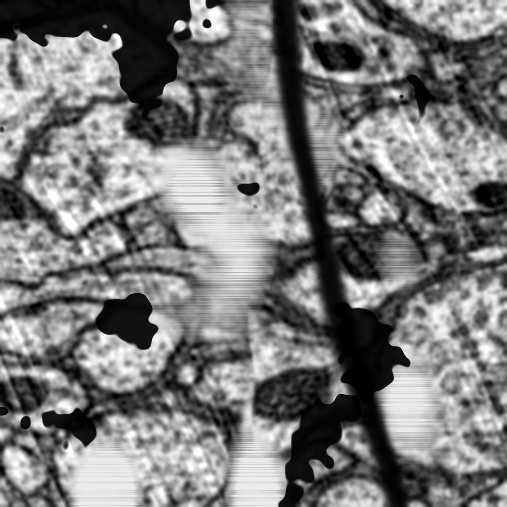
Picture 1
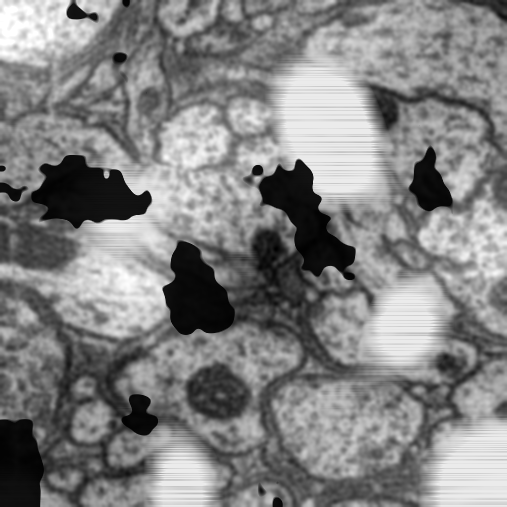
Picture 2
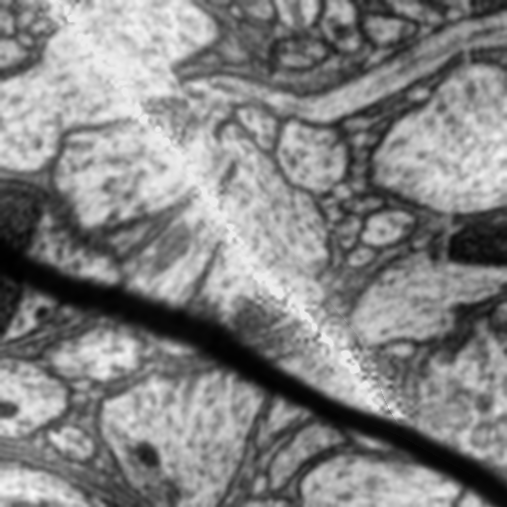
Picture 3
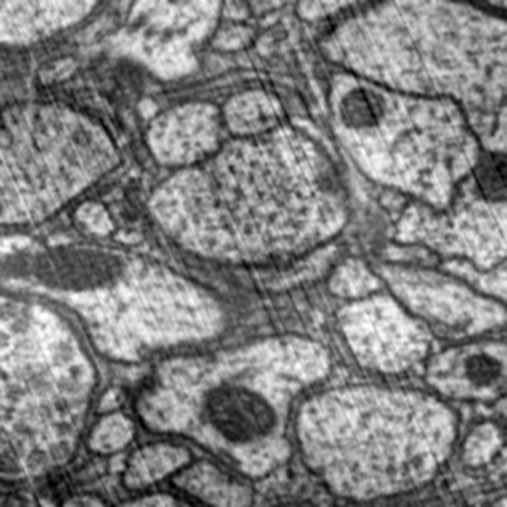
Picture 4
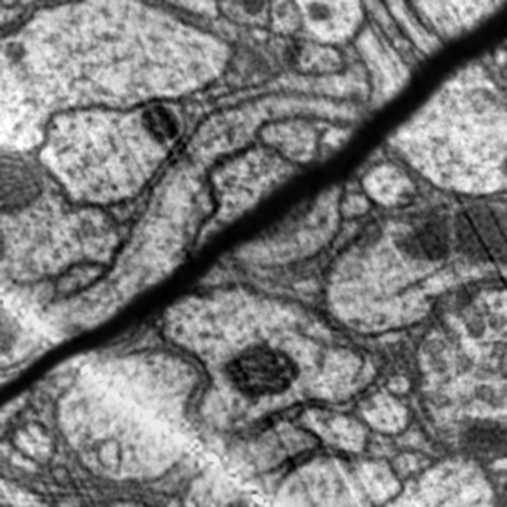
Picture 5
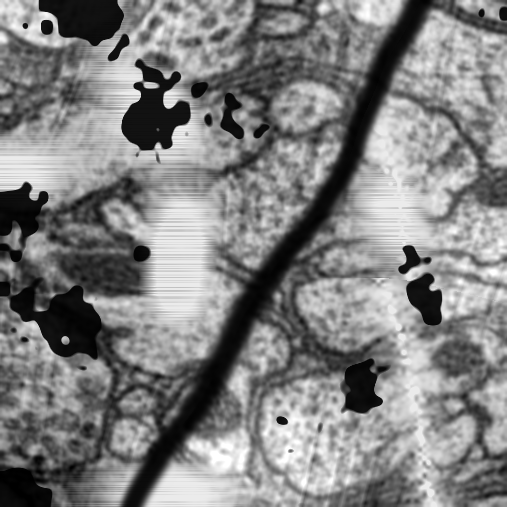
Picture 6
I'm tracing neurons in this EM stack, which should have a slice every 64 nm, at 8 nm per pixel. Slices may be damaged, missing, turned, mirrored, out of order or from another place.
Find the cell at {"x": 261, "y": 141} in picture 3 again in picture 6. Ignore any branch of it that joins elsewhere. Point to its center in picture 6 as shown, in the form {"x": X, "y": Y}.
{"x": 298, "y": 107}

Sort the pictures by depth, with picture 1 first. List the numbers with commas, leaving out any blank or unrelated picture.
1, 6, 4, 2, 5, 3

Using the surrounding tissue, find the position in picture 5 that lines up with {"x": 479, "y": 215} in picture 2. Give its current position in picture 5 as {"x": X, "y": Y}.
{"x": 52, "y": 215}

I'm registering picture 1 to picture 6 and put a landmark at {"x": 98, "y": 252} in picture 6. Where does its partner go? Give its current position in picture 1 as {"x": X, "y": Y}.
{"x": 416, "y": 237}

